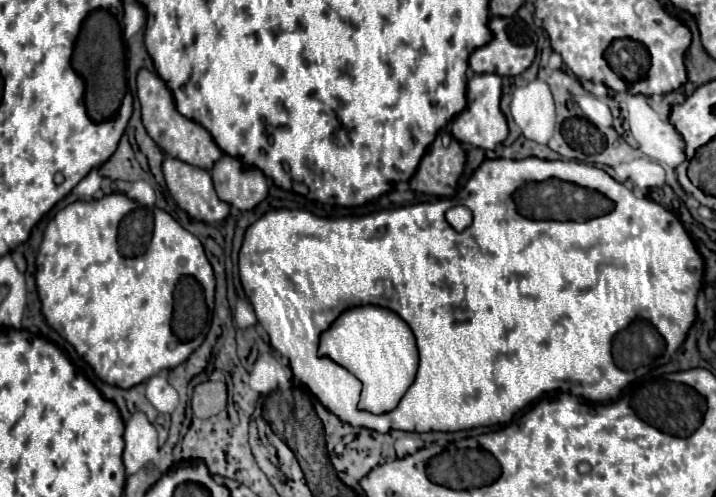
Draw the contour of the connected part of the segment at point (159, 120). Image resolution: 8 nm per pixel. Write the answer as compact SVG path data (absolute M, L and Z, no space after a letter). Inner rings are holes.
M142 69L138 73L136 83L138 83L138 101L140 101L140 109L142 109L142 123L144 123L144 127L148 131L148 135L152 137L152 141L168 157L174 157L174 159L180 159L180 161L184 161L188 165L210 171L214 167L216 159L222 157L222 151L212 141L210 133L202 125L198 125L196 121L190 121L190 119L186 119L184 115L178 113L170 89L166 87L166 83L156 73L152 73L148 69Z

